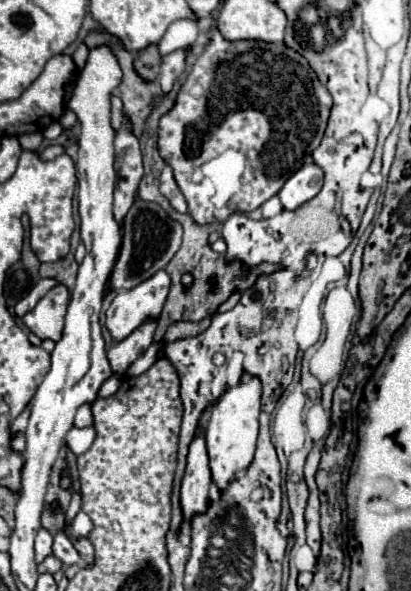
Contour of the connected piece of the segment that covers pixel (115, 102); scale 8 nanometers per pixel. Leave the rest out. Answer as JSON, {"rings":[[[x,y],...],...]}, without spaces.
{"rings":[[[112,97],[112,123],[114,123],[114,129],[118,129],[122,125],[122,119],[124,119],[122,101],[120,101],[120,97]]]}

